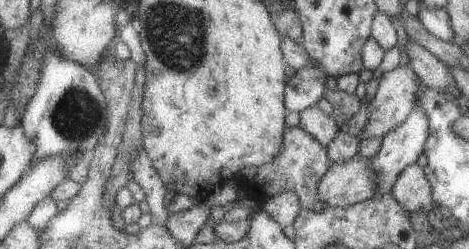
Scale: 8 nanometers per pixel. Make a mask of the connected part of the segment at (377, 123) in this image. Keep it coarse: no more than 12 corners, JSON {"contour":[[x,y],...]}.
{"contour":[[410,65],[384,73],[364,138],[384,138],[415,107],[422,85]]}

